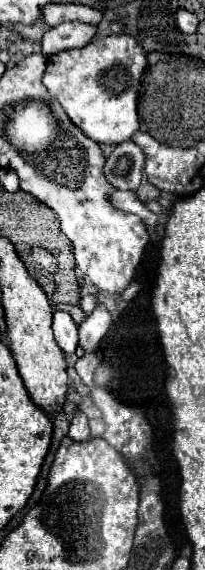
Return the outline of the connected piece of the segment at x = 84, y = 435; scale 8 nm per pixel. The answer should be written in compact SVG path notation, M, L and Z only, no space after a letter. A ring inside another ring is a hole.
M75 413L73 415L73 421L71 421L71 427L69 427L69 435L67 437L71 437L77 443L83 443L83 441L89 441L91 439L87 417L83 413Z

